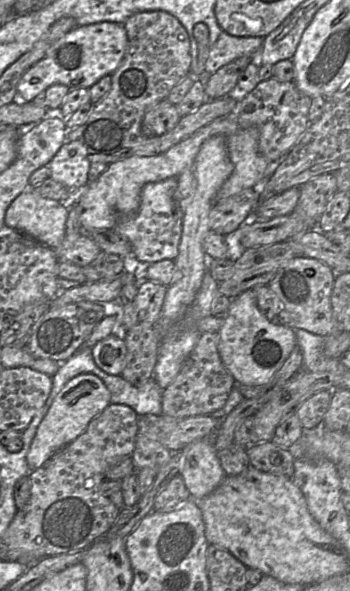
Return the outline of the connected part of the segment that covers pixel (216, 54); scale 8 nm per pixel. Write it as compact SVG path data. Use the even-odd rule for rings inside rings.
M222 30L217 41L209 50L205 77L211 76L221 67L237 58L243 56L252 58L260 51L262 45L263 37L233 36Z

